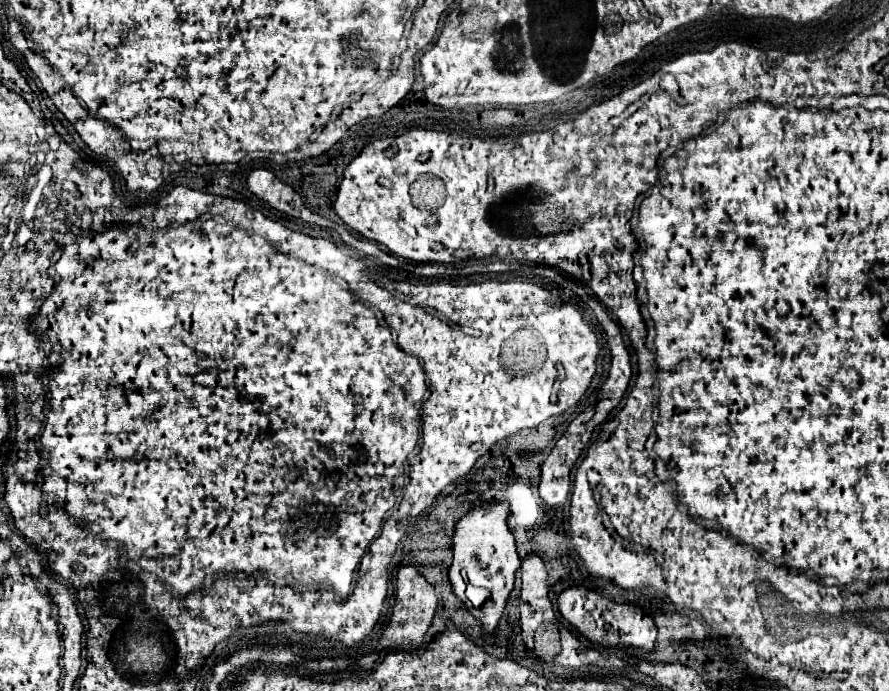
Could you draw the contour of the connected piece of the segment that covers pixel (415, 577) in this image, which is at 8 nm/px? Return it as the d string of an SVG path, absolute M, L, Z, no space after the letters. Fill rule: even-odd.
M404 565L398 571L398 585L396 585L396 603L392 607L392 617L390 617L390 625L386 629L386 647L396 647L402 643L410 643L412 647L418 647L422 643L424 633L428 631L434 611L436 611L438 599L436 599L436 591L434 587L424 579L424 575L418 573L416 567L412 565Z

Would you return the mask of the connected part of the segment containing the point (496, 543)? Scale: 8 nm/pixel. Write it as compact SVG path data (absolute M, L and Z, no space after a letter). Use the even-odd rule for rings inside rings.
M482 503L482 505L476 505L456 523L454 543L452 543L454 561L452 561L450 573L448 573L452 589L462 599L462 603L468 607L468 611L490 633L496 629L498 619L502 617L502 611L506 607L506 599L508 599L508 595L512 591L512 585L514 585L514 573L520 567L520 557L516 553L516 541L514 541L514 535L510 533L510 529L508 529L508 517L510 517L508 503ZM462 569L466 569L472 585L488 589L488 597L486 597L482 609L474 609L466 599L466 595L464 595L466 583L460 575Z

